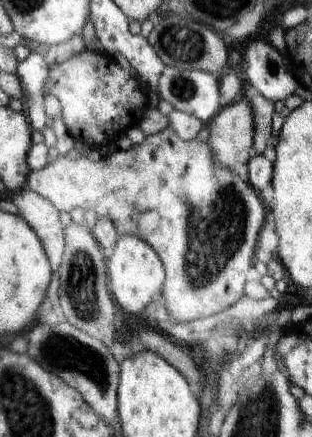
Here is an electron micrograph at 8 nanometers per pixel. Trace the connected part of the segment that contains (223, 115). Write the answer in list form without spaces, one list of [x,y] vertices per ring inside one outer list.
[[[245,98],[223,107],[207,124],[209,146],[221,166],[234,170],[235,164],[246,164],[253,153],[255,124],[253,110]]]

